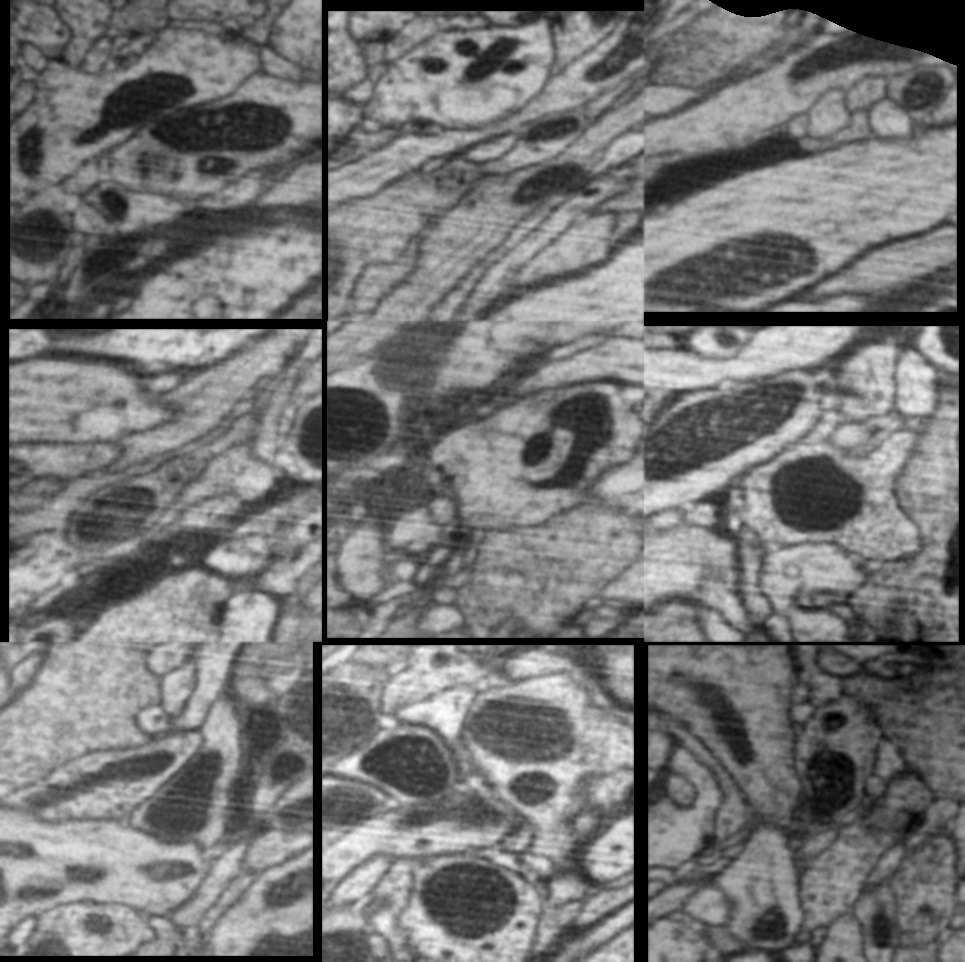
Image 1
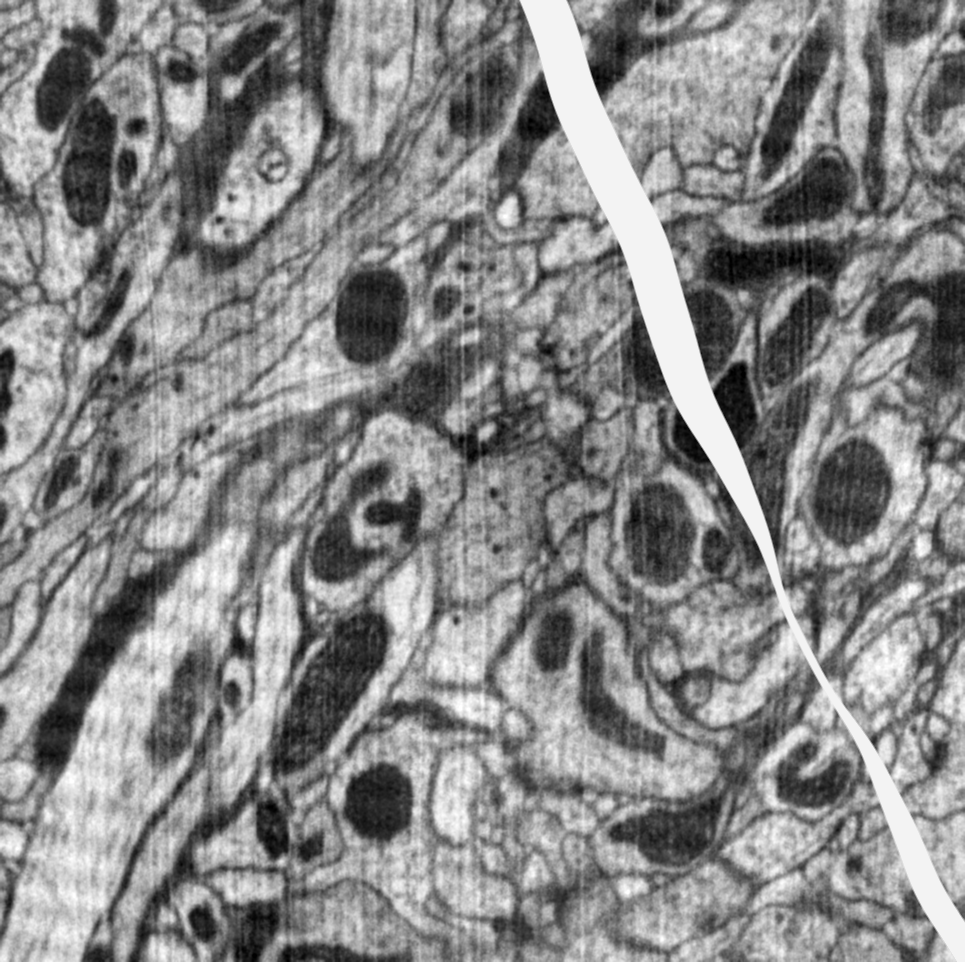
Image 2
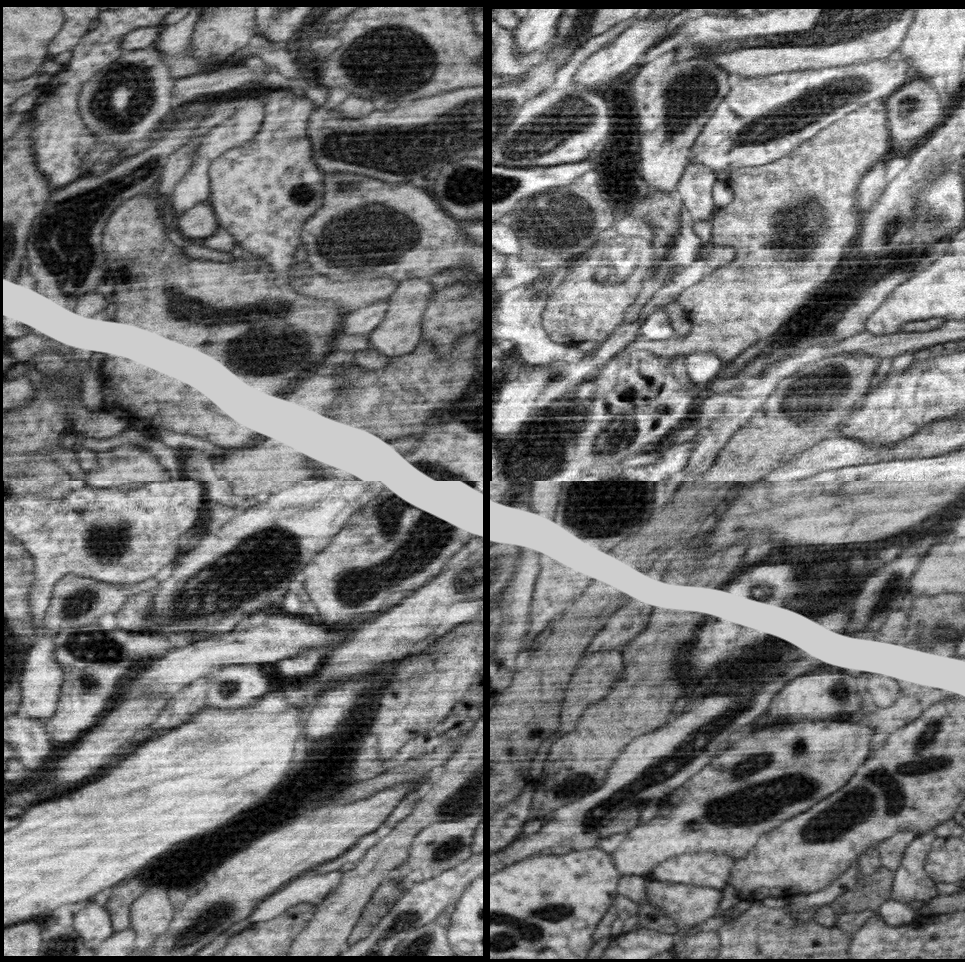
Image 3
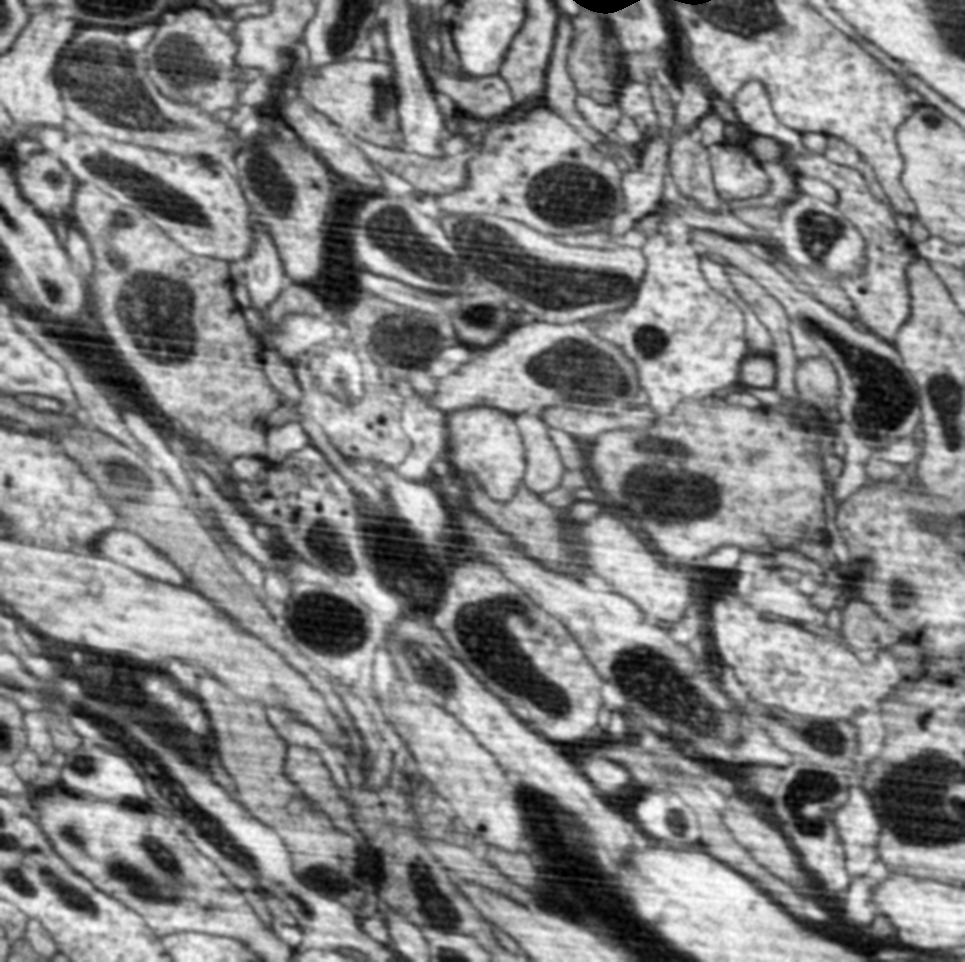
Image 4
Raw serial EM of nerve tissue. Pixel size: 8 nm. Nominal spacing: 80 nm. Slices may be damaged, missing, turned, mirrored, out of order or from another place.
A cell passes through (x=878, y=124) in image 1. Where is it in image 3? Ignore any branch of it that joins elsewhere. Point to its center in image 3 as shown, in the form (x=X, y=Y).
(x=91, y=923)

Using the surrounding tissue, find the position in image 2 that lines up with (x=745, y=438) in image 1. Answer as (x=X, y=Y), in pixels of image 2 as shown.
(x=331, y=731)

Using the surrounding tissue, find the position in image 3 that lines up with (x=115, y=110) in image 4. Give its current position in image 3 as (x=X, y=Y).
(x=854, y=28)

